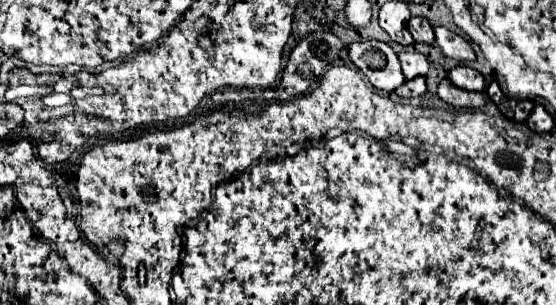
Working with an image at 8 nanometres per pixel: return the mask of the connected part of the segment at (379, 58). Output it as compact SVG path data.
M379 40L355 42L347 46L349 60L369 78L369 82L383 92L393 92L405 78L399 66L399 58L393 48Z

